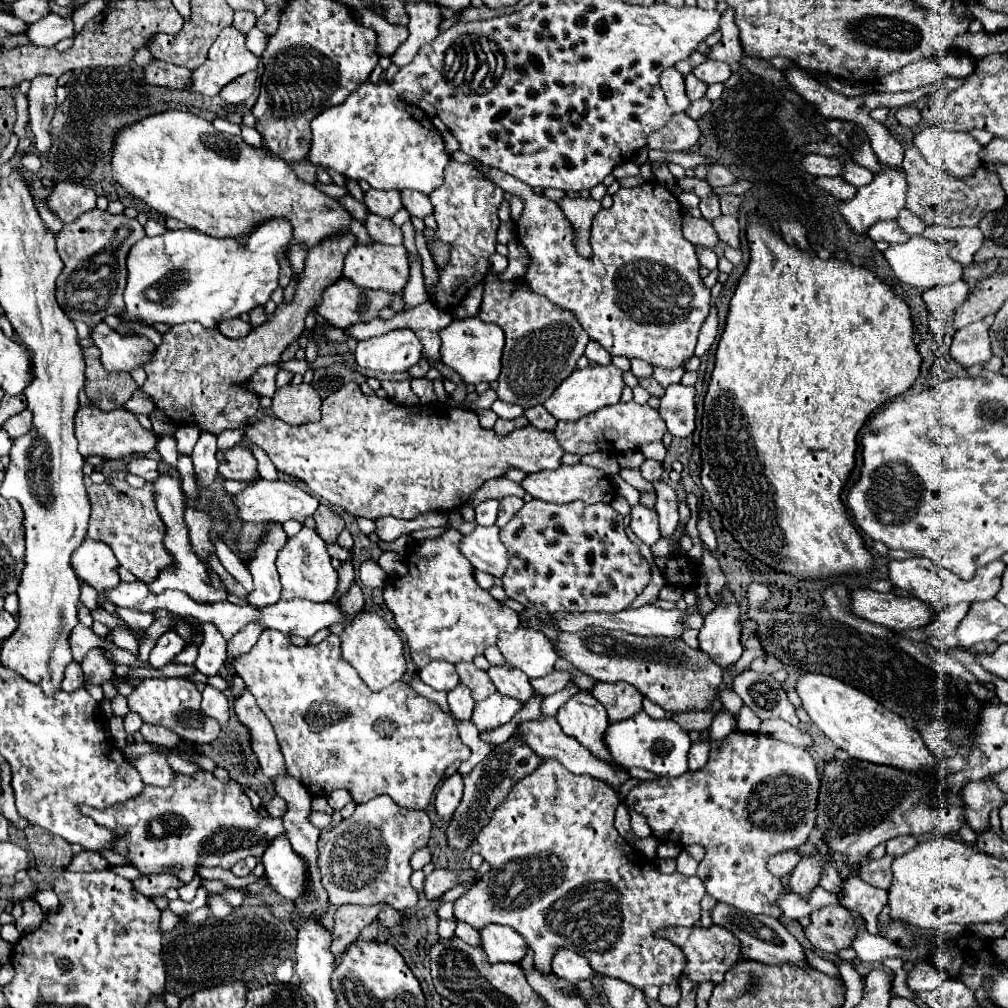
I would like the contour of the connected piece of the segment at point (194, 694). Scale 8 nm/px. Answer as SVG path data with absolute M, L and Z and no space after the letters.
M144 678L128 696L128 708L130 712L136 712L142 722L148 724L158 724L164 726L168 730L172 730L174 734L178 734L180 738L192 742L192 744L210 744L218 732L220 726L216 720L210 720L202 710L200 710L200 692L196 690L196 686L186 680L186 678Z

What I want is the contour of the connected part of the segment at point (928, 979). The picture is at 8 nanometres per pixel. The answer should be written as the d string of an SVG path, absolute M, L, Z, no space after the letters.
M916 962L906 976L906 984L912 992L926 992L938 988L946 978L928 962Z

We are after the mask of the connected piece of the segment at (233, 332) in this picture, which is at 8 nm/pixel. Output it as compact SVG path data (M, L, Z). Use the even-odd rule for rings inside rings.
M238 318L238 320L224 320L224 322L218 326L218 330L220 330L226 338L242 338L242 336L246 336L246 334L252 330L252 326L250 326L248 322L244 322L242 318Z

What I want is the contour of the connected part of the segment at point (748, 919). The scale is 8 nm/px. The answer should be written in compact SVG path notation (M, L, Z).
M716 904L716 908L712 910L712 922L722 924L724 928L730 928L742 942L742 954L750 960L758 960L770 966L788 964L796 968L812 968L800 942L778 920L770 920L770 916L752 916L746 912L738 912L736 908L730 908L728 904Z

